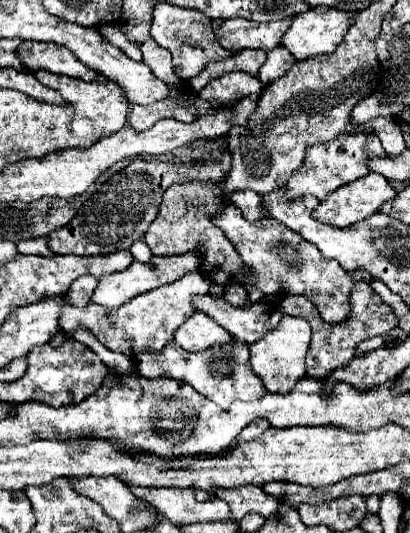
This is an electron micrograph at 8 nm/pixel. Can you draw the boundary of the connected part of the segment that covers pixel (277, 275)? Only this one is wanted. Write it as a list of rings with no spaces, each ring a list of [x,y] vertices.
[[[232,202],[224,204],[222,212],[212,218],[212,224],[226,234],[234,250],[242,256],[242,282],[246,292],[250,292],[250,302],[258,302],[262,296],[268,294],[302,294],[318,308],[320,318],[326,324],[342,324],[350,316],[350,294],[354,284],[370,284],[374,280],[372,274],[368,274],[366,270],[346,272],[338,262],[324,258],[312,242],[306,242],[300,234],[296,234],[274,218],[266,216],[258,222],[248,222],[242,216],[240,208]]]

